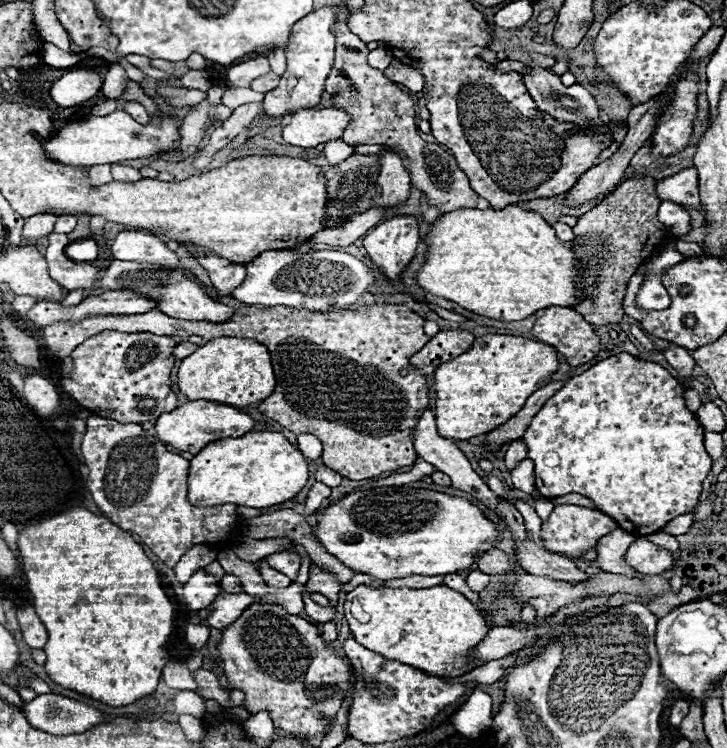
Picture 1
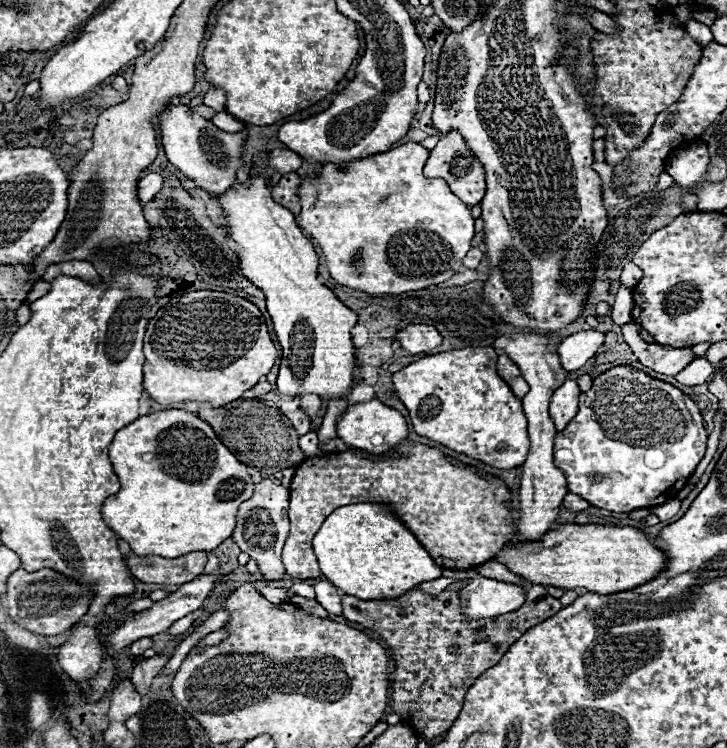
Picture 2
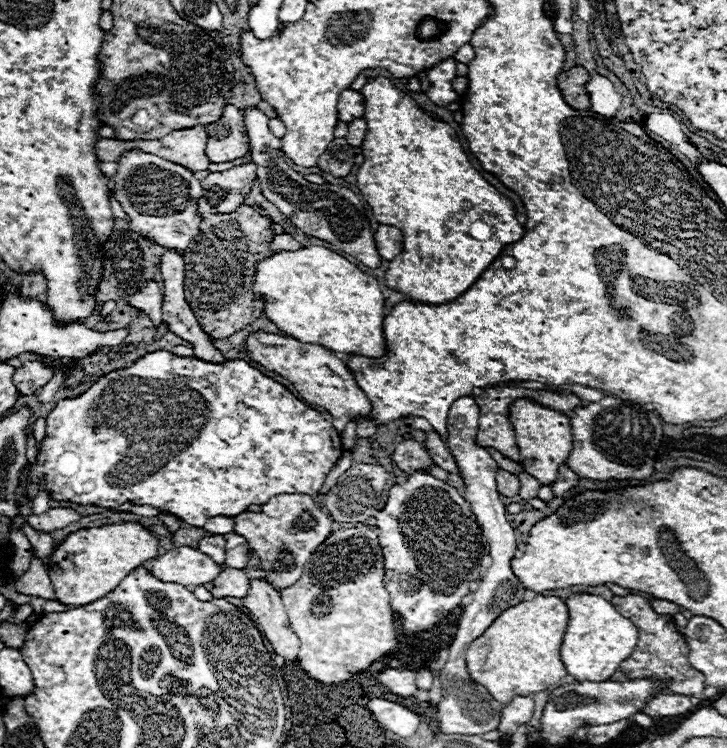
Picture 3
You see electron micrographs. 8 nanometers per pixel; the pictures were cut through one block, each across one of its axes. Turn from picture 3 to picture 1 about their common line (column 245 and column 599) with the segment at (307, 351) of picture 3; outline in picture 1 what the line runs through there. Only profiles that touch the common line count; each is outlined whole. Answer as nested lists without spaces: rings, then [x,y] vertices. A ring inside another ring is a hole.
[[[564,306],[546,308],[536,320],[532,334],[536,340],[554,346],[570,366],[586,364],[600,350],[600,342],[592,324],[588,324],[576,310]]]

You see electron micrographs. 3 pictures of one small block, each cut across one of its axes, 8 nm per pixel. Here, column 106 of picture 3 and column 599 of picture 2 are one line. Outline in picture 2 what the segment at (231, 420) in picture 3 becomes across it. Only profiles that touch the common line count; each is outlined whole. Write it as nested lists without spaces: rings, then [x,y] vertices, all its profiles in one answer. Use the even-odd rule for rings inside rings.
[[[614,366],[614,368],[598,374],[594,378],[592,388],[588,392],[580,394],[580,410],[578,410],[578,414],[572,418],[572,422],[562,432],[556,434],[556,440],[554,440],[554,464],[558,464],[558,468],[564,470],[564,476],[568,480],[568,490],[584,496],[592,506],[598,506],[598,508],[604,508],[604,510],[610,510],[610,512],[632,512],[632,510],[638,510],[638,508],[652,508],[652,506],[660,506],[664,502],[674,500],[676,494],[688,482],[688,478],[696,472],[696,466],[700,464],[700,460],[706,454],[708,432],[706,432],[702,420],[696,416],[696,412],[692,414],[688,410],[690,402],[692,400],[686,394],[682,394],[676,386],[672,386],[668,382],[654,380],[648,374],[644,374],[640,370],[634,370],[634,368],[628,368],[628,366]]]

